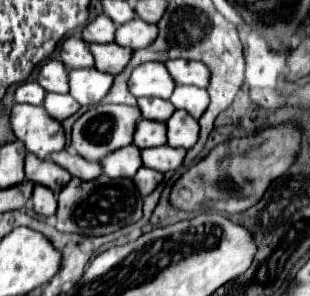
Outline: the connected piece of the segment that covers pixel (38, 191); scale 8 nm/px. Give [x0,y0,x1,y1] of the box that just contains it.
[31,185,57,217]

